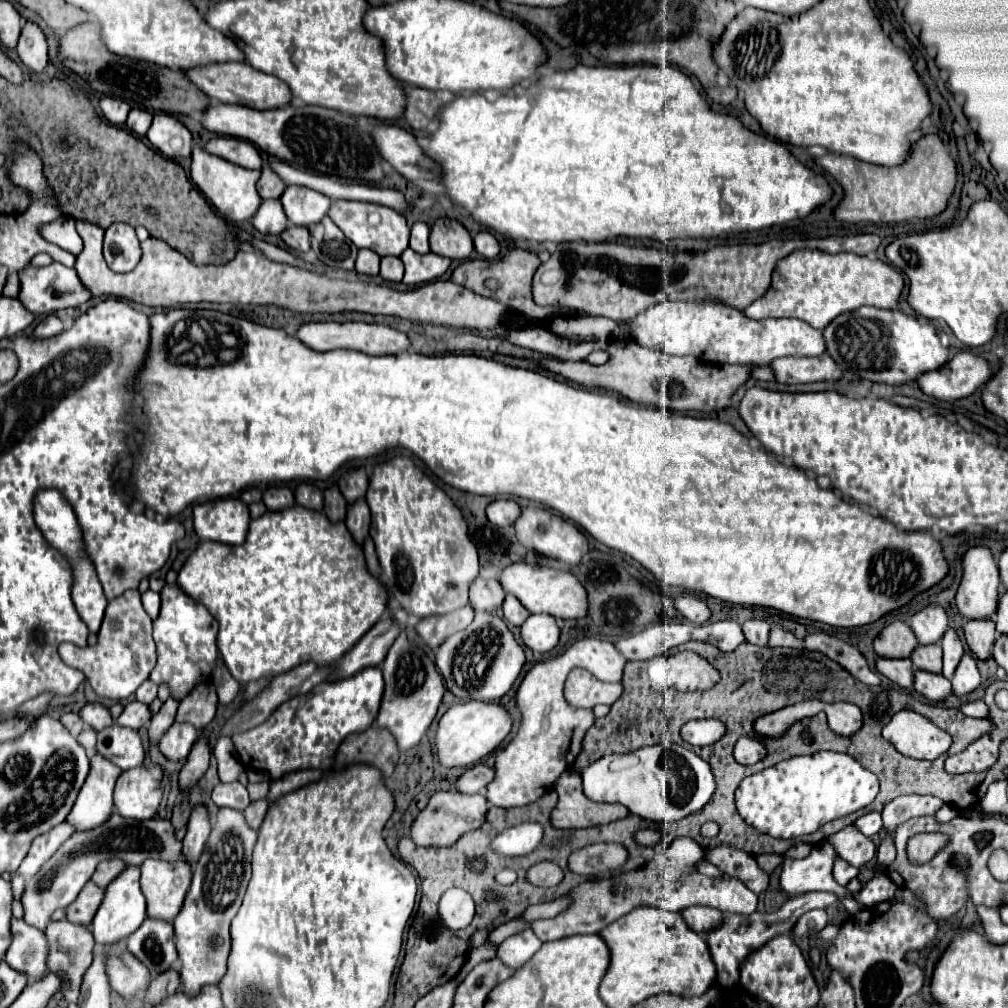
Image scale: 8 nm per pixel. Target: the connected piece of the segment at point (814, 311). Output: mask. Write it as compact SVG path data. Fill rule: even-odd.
M799 248L777 262L767 292L749 304L743 314L755 320L761 318L801 318L817 330L823 330L835 316L851 312L859 306L891 308L903 288L903 276L889 264L857 256L851 252L827 254L823 250Z

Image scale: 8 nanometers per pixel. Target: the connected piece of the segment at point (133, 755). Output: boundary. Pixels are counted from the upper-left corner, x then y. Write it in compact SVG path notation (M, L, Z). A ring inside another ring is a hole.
M117 724L97 734L97 752L121 770L137 768L145 758L139 734L131 728L121 728Z

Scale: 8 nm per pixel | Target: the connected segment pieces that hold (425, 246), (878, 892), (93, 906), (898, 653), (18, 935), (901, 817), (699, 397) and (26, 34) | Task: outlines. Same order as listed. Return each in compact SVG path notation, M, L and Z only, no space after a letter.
M415 222L411 226L411 242L409 246L419 252L419 254L427 254L429 248L429 226L425 222Z
M873 876L863 890L855 896L855 900L859 900L863 906L871 906L871 904L879 904L879 902L887 902L893 900L897 886L891 878L887 876Z
M89 880L81 894L77 896L77 900L67 908L67 920L75 922L75 924L83 924L83 926L89 926L101 900L105 896L105 888L97 886L93 880Z
M893 620L891 624L887 624L881 634L873 640L875 652L885 658L909 658L915 646L917 638L913 630L901 620Z
M15 918L11 922L11 932L13 932L13 942L7 950L5 962L17 972L23 972L29 980L43 978L49 972L47 968L49 948L45 932L27 926L25 920L15 920Z
M919 794L899 796L883 808L883 826L891 830L897 824L903 824L911 818L933 816L943 805L943 800L939 800L935 796L919 796Z
M613 340L611 358L603 366L591 366L587 362L569 360L545 360L541 362L555 374L561 374L583 386L599 386L615 390L629 400L643 406L659 406L663 410L721 410L729 406L729 396L749 378L753 366L717 366L695 360L693 356L667 356L659 350L649 350L633 340Z
M33 22L23 24L23 32L17 44L17 54L21 62L35 76L43 74L43 70L47 68L47 42L45 42L43 32Z

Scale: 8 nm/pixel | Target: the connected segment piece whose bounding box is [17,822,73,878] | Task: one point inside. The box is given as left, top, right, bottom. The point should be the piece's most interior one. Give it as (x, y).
(44, 847)

